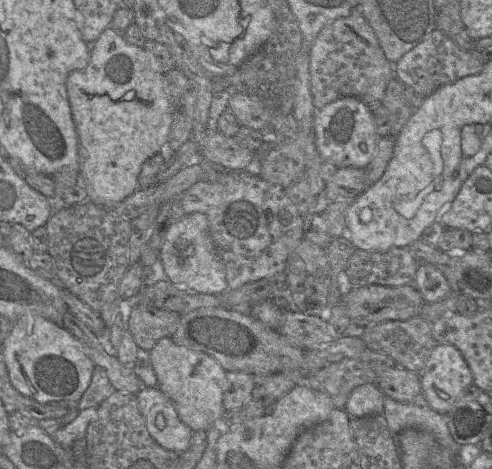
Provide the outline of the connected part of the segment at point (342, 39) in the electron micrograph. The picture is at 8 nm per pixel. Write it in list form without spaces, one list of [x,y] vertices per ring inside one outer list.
[[[356,8],[349,16],[334,20],[319,32],[309,50],[309,76],[316,110],[345,97],[357,98],[365,104],[381,102],[394,76],[394,64],[386,59],[373,30]]]

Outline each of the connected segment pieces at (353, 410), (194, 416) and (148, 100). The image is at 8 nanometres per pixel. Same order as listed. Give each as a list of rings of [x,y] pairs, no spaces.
[[[363,384],[352,391],[344,410],[350,418],[382,415],[385,397],[377,385]]]
[[[172,338],[160,339],[149,351],[150,361],[158,379],[158,387],[173,403],[178,416],[192,431],[208,431],[216,427],[221,434],[229,429],[222,417],[226,413],[223,406],[223,395],[226,390],[226,370],[212,356],[197,350],[192,350],[184,345],[176,344]]]
[[[108,27],[92,43],[88,65],[67,77],[66,92],[79,138],[78,169],[86,182],[88,200],[115,205],[137,190],[143,164],[159,153],[168,139],[172,116],[165,73],[152,54],[129,44],[123,34]]]

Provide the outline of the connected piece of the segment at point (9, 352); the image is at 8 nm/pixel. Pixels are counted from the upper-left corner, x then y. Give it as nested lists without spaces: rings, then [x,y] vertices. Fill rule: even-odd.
[[[19,316],[1,344],[12,385],[22,395],[39,403],[78,403],[91,382],[95,364],[82,350],[82,344],[61,325],[43,316]]]

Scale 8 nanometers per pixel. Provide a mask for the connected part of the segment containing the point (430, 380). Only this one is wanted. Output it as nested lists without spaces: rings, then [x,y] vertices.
[[[447,343],[435,346],[419,377],[426,401],[443,414],[473,385],[473,375],[461,352]]]

